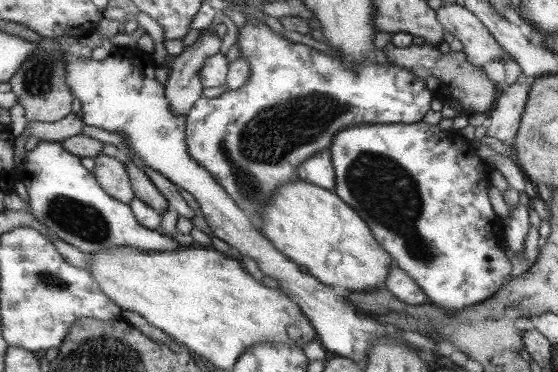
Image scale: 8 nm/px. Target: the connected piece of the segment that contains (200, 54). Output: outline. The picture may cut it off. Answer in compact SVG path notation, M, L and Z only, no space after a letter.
M207 28L201 34L170 61L165 98L169 100L174 115L186 117L194 103L202 97L203 87L198 73L207 57L219 53L221 40L215 34L209 34Z

